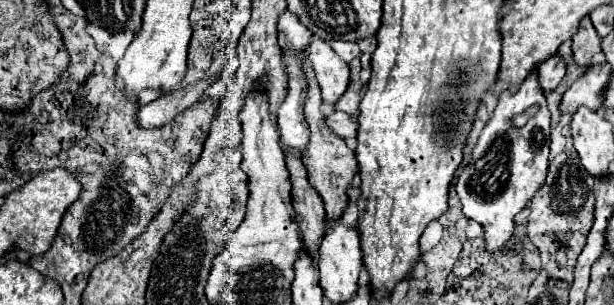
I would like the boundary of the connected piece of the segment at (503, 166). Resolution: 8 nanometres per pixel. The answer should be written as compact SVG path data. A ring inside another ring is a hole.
M534 71L534 75L530 75L530 79L522 83L518 93L500 95L492 119L482 129L478 143L472 151L472 161L464 167L456 183L456 191L462 203L462 213L484 227L484 241L486 241L484 247L488 253L496 253L506 247L516 229L514 217L528 205L528 201L544 185L548 173L548 157L550 157L548 145L550 145L550 111L546 109L546 99L542 89L538 87ZM532 105L540 107L538 113L522 129L512 127L510 117L524 113Z

